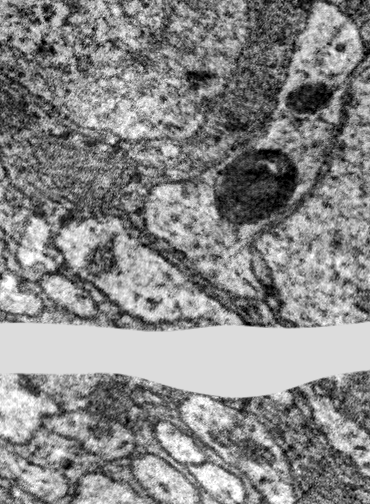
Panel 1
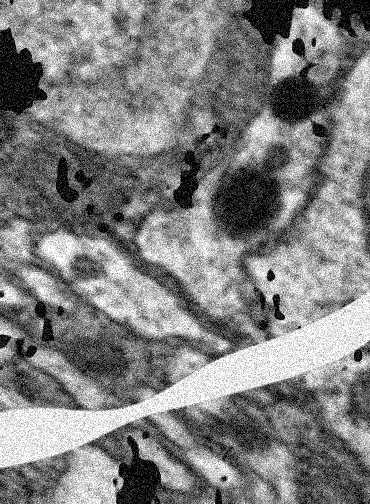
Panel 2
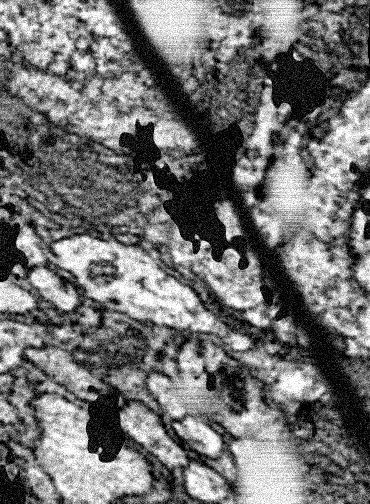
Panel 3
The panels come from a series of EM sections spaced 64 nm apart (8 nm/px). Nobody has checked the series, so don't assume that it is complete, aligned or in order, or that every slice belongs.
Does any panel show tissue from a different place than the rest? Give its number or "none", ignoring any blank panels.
none

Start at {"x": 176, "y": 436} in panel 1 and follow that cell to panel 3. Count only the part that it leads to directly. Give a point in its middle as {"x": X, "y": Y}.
{"x": 165, "y": 391}

